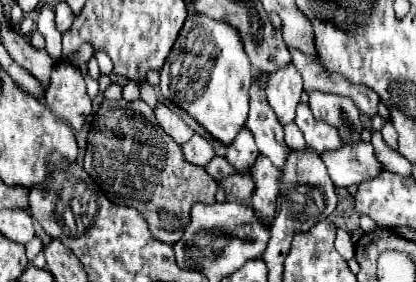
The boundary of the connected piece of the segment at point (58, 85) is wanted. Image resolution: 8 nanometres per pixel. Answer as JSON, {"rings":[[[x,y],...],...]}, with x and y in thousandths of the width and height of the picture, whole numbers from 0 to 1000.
{"rings":[[[147,213],[127,234],[127,270],[108,333],[108,369],[118,390],[127,390],[137,411],[161,426],[180,461],[195,461],[219,411],[219,348],[209,340],[209,305],[200,284],[200,262],[190,241],[180,241],[171,220]]]}

